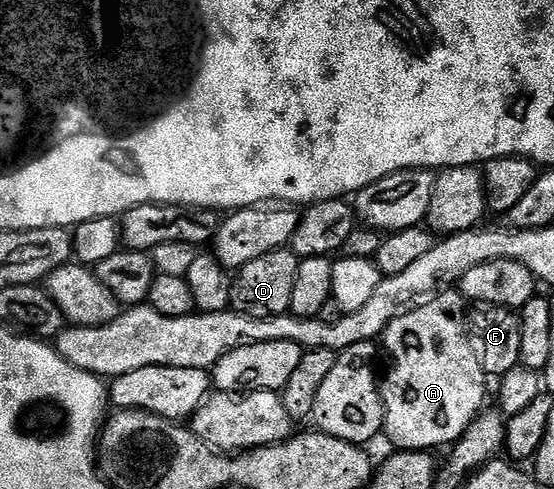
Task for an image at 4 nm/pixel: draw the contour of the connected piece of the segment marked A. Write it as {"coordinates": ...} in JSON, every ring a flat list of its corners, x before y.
{"coordinates":[[447,288,442,292,430,298,424,306,417,306,407,311,406,314,400,314,398,318,394,318,390,324,388,324,386,330,381,335,381,346,391,353,391,358,395,361,395,367,391,370,391,375,387,378,387,386,382,387,381,393,383,395,383,430,385,431,385,438,392,442,392,447,399,450,422,450,424,452,434,451,434,446,444,446,444,448,450,447,452,444,459,441,462,434,469,428,469,424,475,417,484,409,485,403,483,403,483,397,487,394,487,382,489,383,488,375,484,374,481,364,477,360,477,356,473,352,471,347,471,340,469,337,468,327,465,325,459,317,463,314,463,306,465,307,465,299,458,289]]}

